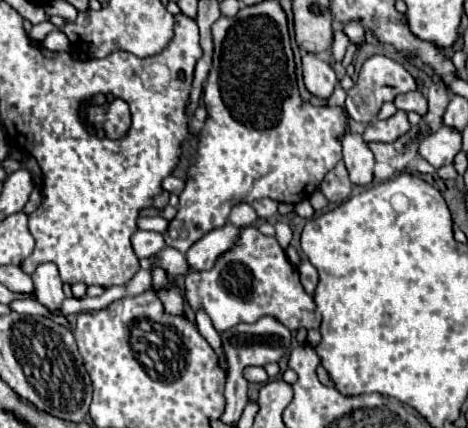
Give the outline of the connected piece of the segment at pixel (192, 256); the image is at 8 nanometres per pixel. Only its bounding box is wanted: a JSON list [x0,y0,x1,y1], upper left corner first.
[184,223,240,271]

